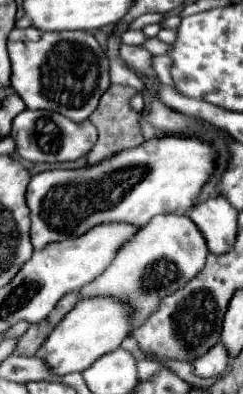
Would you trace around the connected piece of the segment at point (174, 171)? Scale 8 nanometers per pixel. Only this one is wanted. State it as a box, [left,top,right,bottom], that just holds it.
[27,135,215,249]

